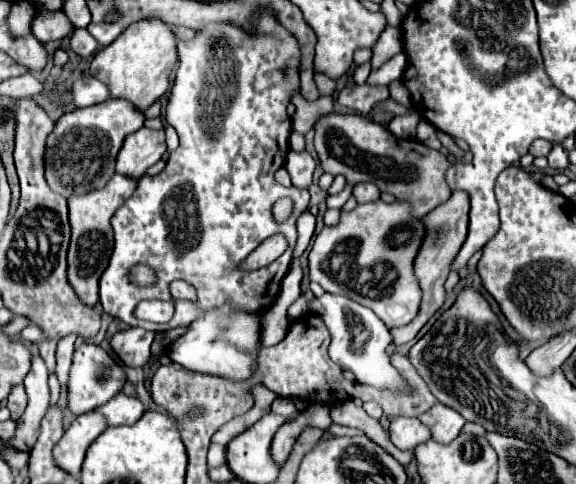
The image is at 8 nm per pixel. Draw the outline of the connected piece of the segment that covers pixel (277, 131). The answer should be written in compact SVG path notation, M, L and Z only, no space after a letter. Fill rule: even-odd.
M259 21L259 29L265 33L259 33L259 37L247 37L247 33L231 29L231 25L207 25L207 29L199 31L195 39L187 43L179 41L179 69L165 117L179 135L179 149L169 155L167 165L159 175L141 177L135 193L115 211L111 219L115 231L115 249L109 267L103 271L99 281L103 311L131 327L143 327L155 333L169 331L179 325L189 325L205 311L219 309L225 303L229 303L233 311L263 313L275 303L279 295L281 279L289 271L297 243L295 221L309 205L307 189L283 187L273 177L275 171L283 167L289 151L291 119L287 115L287 103L289 95L299 89L299 57L295 57L299 49L295 49L295 37L291 37L285 29L279 29L275 21ZM281 197L289 197L293 201L293 211L285 221L277 223L273 217L273 205ZM273 233L283 233L289 241L289 249L263 269L241 269L241 263L249 257L249 253L255 251ZM137 263L147 263L157 271L155 287L139 289L129 281L129 269ZM175 279L191 283L197 289L199 301L177 301L175 315L169 323L149 323L133 315L139 301L171 301L169 283Z

